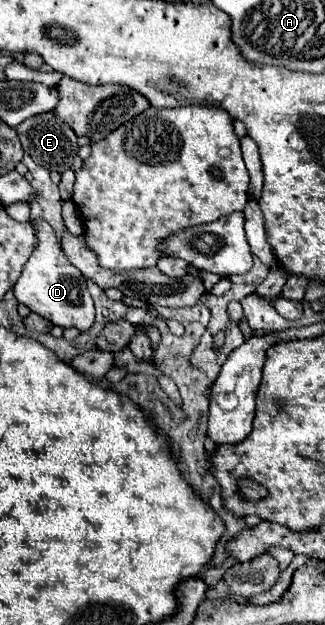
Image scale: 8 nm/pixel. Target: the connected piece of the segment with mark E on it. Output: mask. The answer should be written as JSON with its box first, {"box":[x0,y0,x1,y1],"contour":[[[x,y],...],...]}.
{"box":[16,112,78,172],"contour":[[[52,112],[34,116],[16,130],[20,134],[24,152],[28,152],[36,164],[56,172],[70,168],[72,156],[76,156],[78,150],[76,134]]]}

